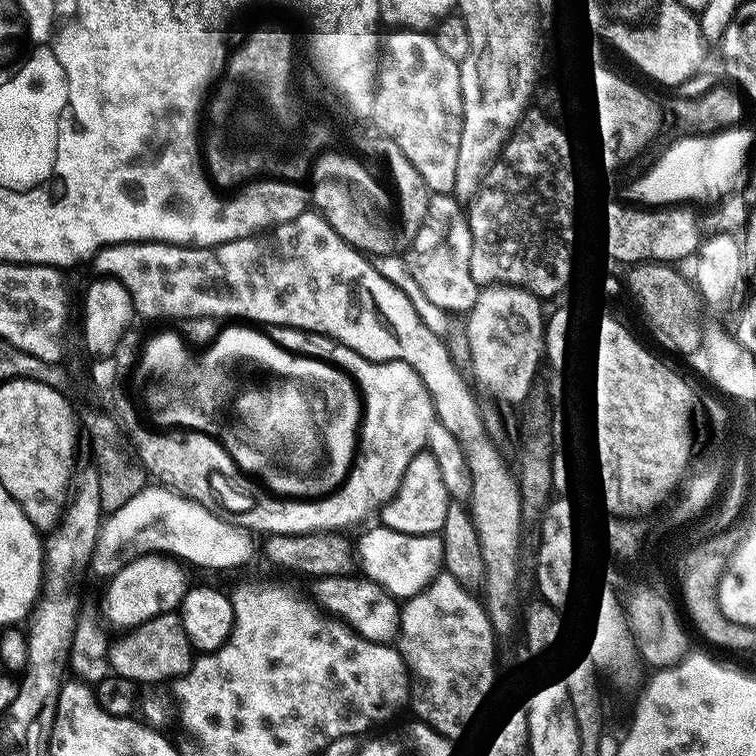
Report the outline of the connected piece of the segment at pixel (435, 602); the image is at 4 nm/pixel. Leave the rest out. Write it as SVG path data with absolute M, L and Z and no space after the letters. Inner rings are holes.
M442 570L432 584L414 596L407 597L401 605L400 633L396 649L409 672L409 707L421 723L428 724L446 740L463 732L460 721L473 714L492 692L492 645L495 635L485 610L485 605L473 593L463 590L452 574Z

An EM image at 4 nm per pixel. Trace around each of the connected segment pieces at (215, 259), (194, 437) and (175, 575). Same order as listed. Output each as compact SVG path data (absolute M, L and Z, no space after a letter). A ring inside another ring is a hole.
M309 210L302 213L298 218L291 220L288 224L275 225L267 234L248 236L245 240L231 240L230 242L218 244L211 248L198 248L183 244L162 244L159 242L133 242L130 244L109 245L106 248L100 249L94 255L92 266L94 266L95 275L111 276L113 279L117 279L122 286L126 286L126 290L132 299L133 313L137 317L145 316L148 320L188 320L191 316L237 316L240 319L237 321L251 322L256 326L281 324L282 326L290 326L291 328L301 328L302 331L315 334L320 338L327 338L326 336L329 336L332 339L329 341L335 342L337 345L349 347L350 350L356 351L362 358L366 358L367 360L400 360L400 344L397 344L396 338L392 340L392 336L388 336L388 331L390 330L389 328L384 328L384 324L380 324L380 316L376 316L376 308L372 308L372 296L368 296L368 288L388 288L392 280L387 275L383 276L371 262L373 263L365 253L357 251L352 245L346 243L324 221L319 211Z
M142 422L127 434L128 442L134 446L140 455L146 458L158 458L158 466L162 470L170 470L171 485L176 487L183 495L200 496L200 493L209 489L209 478L213 473L233 475L236 467L229 454L219 441L203 432L189 431L184 438L174 436L172 432L153 430Z
M165 554L138 556L107 581L108 593L102 602L102 616L118 630L131 630L139 627L161 613L171 613L183 600L190 581L173 557Z

